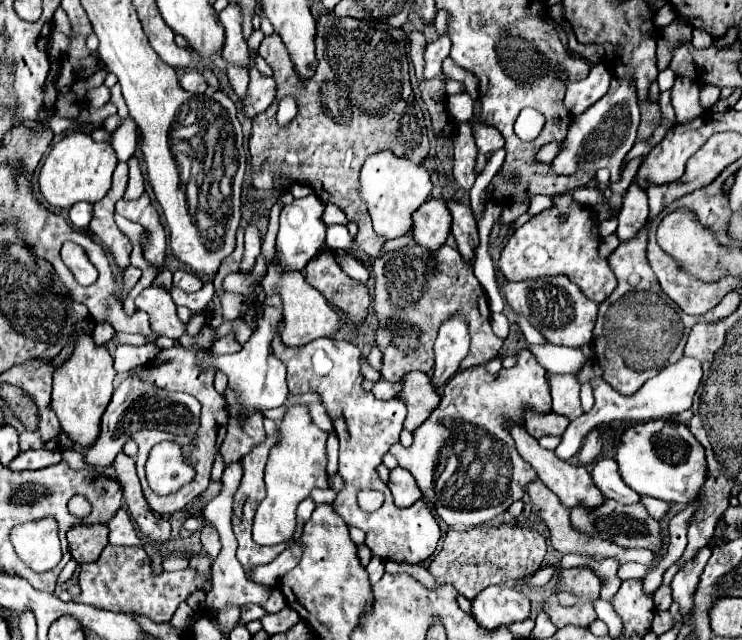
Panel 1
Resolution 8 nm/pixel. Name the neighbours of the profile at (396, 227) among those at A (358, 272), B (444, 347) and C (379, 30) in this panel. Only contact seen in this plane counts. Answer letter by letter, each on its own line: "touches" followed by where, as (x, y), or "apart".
A: apart
B: apart
C: touches (358, 185)

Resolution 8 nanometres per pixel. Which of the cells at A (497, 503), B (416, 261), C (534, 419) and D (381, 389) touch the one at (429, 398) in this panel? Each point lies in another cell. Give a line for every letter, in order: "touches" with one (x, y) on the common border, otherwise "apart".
A: touches (429, 414)
B: touches (414, 371)
C: apart
D: touches (401, 388)

